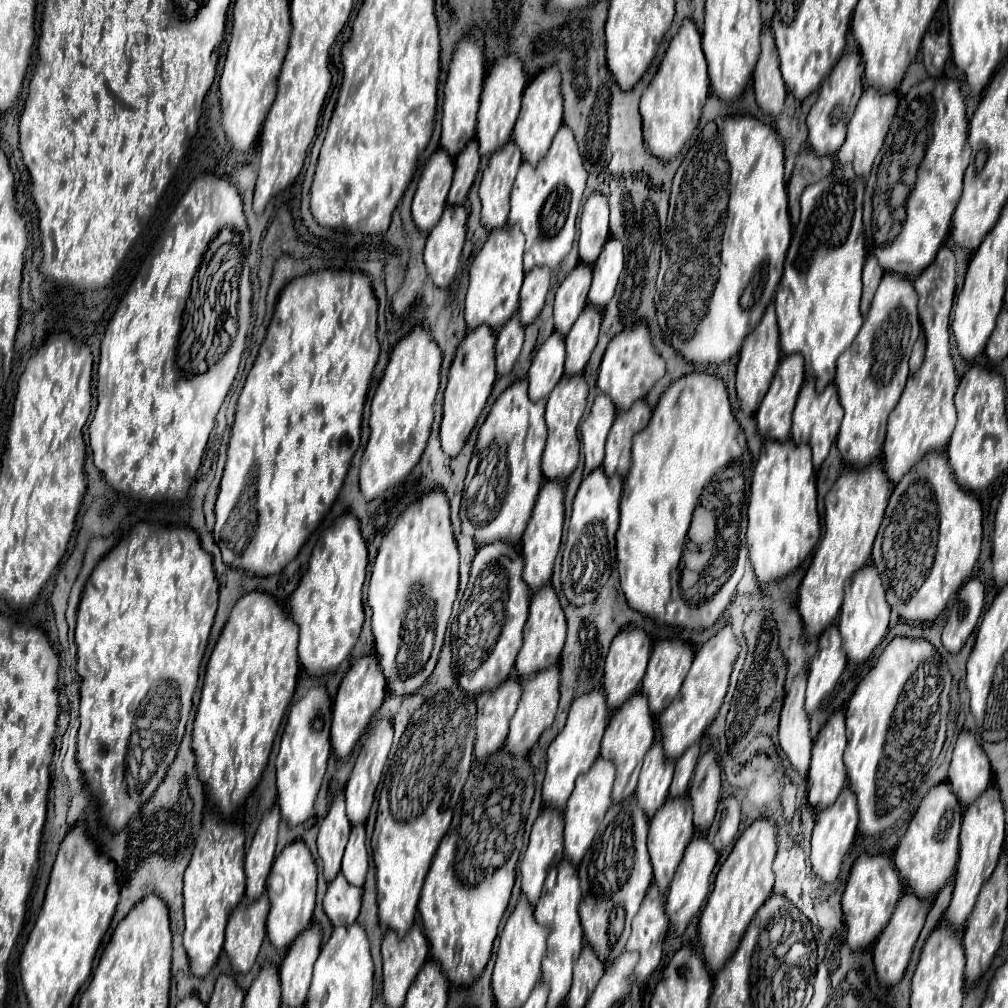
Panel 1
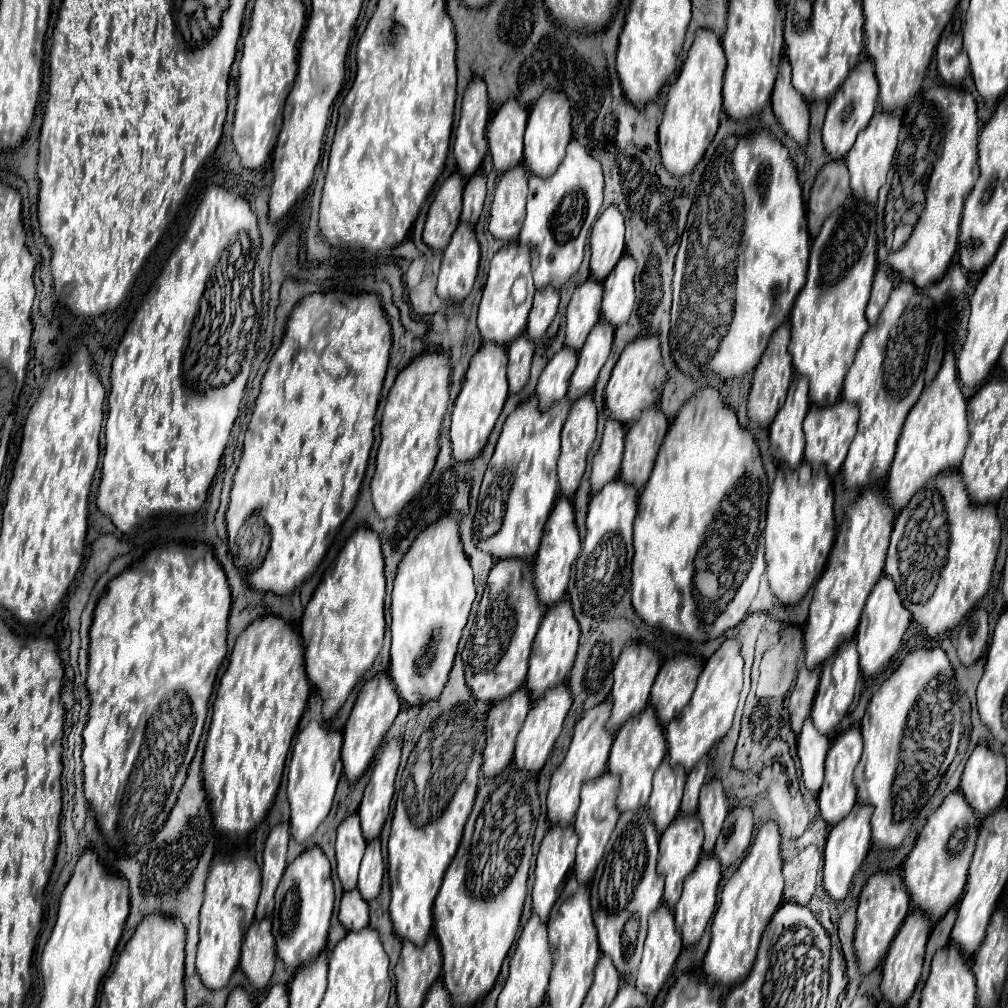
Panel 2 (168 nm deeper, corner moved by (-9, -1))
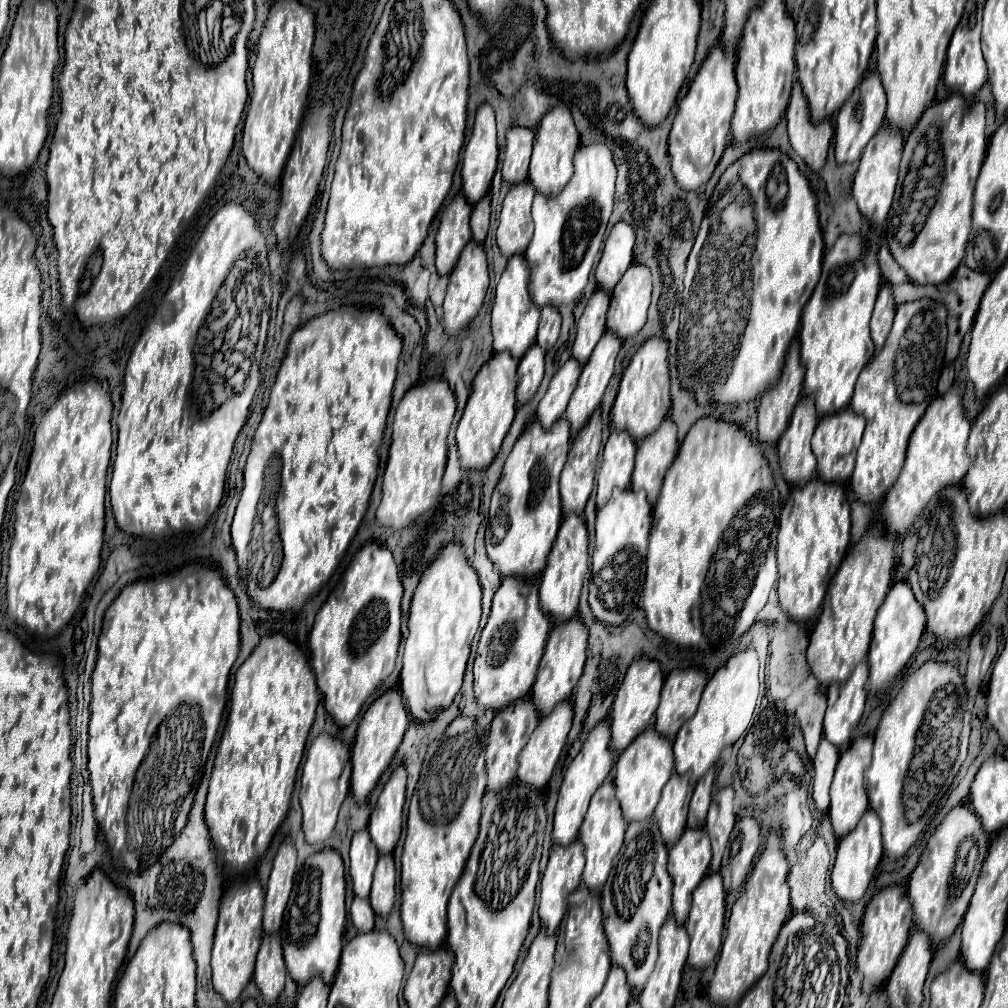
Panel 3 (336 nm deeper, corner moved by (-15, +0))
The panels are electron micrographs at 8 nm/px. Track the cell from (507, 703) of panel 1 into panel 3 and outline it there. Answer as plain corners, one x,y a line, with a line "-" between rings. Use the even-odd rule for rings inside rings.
522,698
520,702
514,702
508,706
508,710
500,710
490,726
488,734
488,746
486,746
486,776
488,776
488,790
498,792
504,786
508,786
516,778
518,770
518,754
526,746
530,734
534,732
536,724
540,720
540,714
532,706
532,700

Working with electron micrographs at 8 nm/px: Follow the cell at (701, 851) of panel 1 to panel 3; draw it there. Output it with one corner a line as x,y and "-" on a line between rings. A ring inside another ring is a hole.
708,874
708,878
704,878
704,882
700,882
700,886
696,888
692,910
686,922
686,930
690,936
690,954
688,954
690,966
700,970
708,968
710,962
714,962
714,958
718,956
722,944
722,930
724,930
724,912
726,912
726,892
722,886
722,876

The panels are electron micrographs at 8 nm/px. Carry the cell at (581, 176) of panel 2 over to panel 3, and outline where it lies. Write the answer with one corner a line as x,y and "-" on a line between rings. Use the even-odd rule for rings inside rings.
604,144
582,146
574,156
574,176
558,196
538,194
532,206
534,218
534,238
526,250
526,260
532,266
530,274
530,296
534,304
542,306
560,306
570,304
580,298
594,258
600,252
608,220
614,206
614,184
616,184
616,166
612,152

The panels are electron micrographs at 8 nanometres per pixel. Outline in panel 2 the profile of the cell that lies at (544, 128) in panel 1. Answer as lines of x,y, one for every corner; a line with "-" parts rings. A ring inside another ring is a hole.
544,91
540,99
530,107
526,135
524,135
524,163
530,165
530,173
538,177
550,177
558,163
564,159
566,145
572,139
570,103
562,91

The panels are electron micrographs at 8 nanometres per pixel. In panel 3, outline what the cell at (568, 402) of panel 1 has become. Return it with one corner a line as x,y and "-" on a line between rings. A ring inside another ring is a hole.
600,412
590,418
588,426
576,436
568,462
564,466
562,478
560,478
560,496
562,496
562,510
564,514
578,514
584,516
584,506
590,498
592,486
594,486
594,472
600,452

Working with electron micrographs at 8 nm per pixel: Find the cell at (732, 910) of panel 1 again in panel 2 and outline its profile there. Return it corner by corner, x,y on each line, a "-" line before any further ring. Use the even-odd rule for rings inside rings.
766,821
758,829
748,849
748,855
742,859
740,867
722,889
720,905
714,913
710,927
712,935
710,947
704,957
704,973
708,977
708,983
720,987
732,987
750,973
762,931
766,929
774,911
782,903
782,887
784,887
784,877
782,877
782,855
780,855
780,831
774,821

